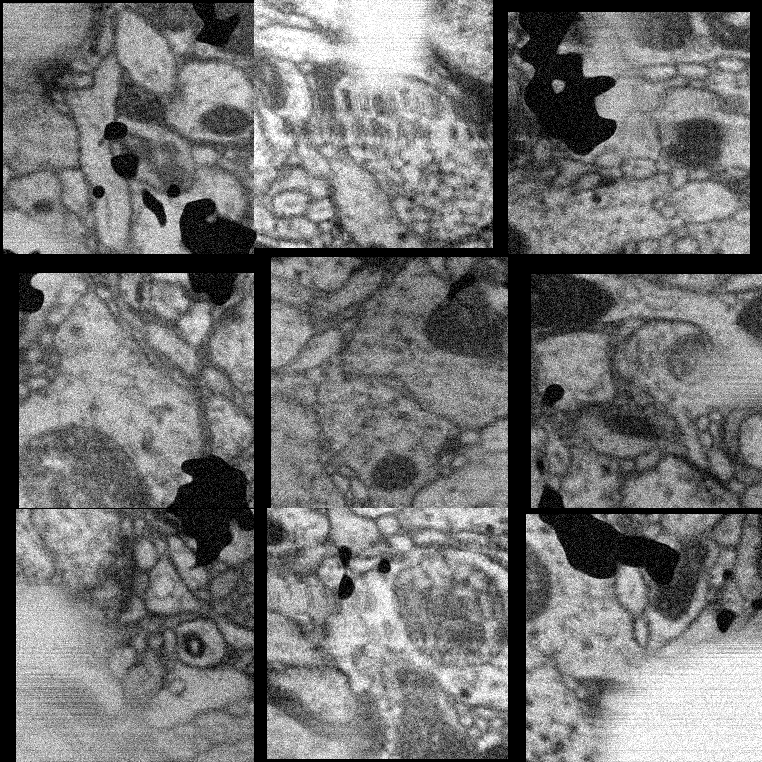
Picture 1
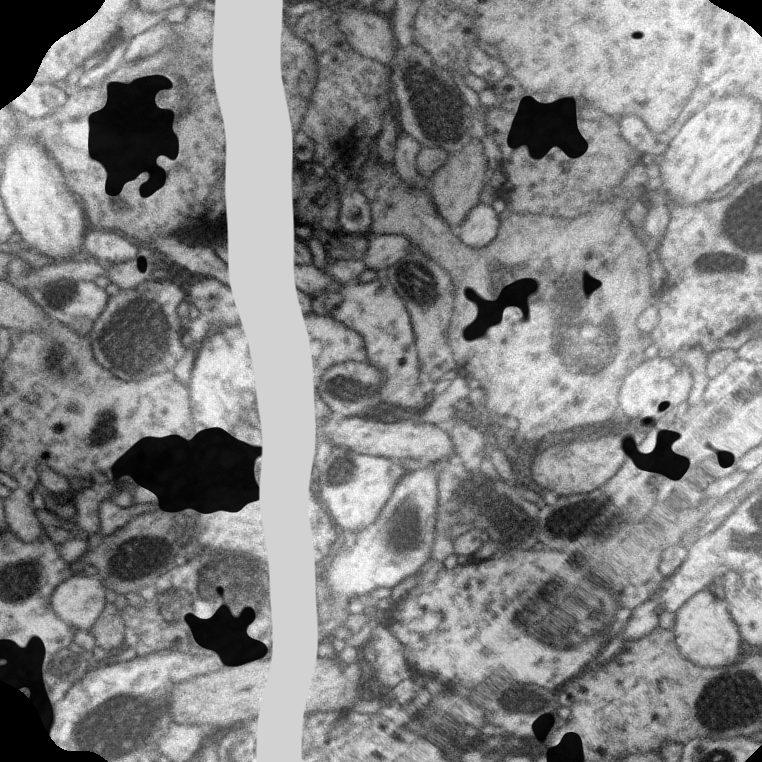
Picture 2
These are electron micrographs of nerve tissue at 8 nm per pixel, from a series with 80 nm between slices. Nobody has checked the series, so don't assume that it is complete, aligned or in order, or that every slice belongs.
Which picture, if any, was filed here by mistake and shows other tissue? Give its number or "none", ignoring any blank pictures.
none

